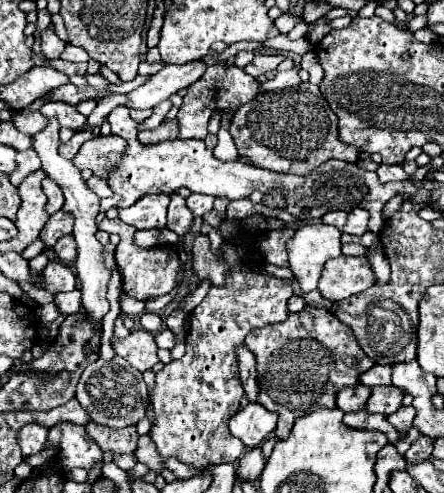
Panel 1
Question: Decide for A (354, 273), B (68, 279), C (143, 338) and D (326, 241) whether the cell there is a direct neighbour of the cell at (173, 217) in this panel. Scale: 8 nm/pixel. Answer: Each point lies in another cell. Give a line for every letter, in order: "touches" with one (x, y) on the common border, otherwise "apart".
A: apart
B: apart
C: apart
D: apart

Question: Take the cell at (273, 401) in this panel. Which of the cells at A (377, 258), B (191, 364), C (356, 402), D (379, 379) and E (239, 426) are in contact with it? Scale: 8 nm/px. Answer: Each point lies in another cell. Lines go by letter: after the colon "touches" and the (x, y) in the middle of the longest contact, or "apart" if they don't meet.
A: apart
B: touches (264, 325)
C: touches (340, 389)
D: touches (364, 372)
E: touches (270, 411)

